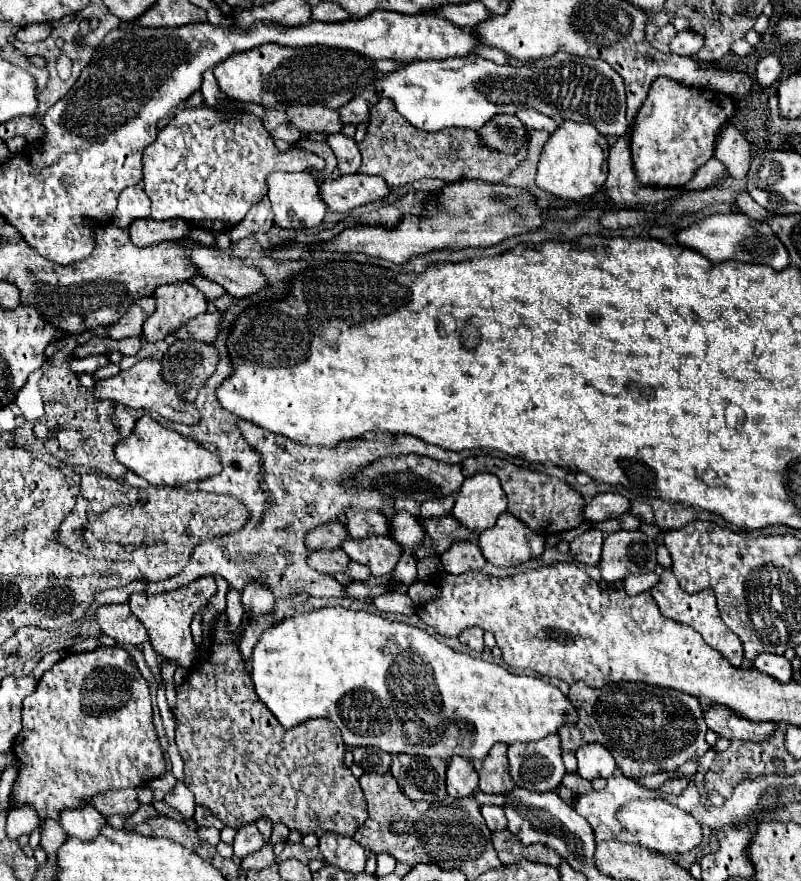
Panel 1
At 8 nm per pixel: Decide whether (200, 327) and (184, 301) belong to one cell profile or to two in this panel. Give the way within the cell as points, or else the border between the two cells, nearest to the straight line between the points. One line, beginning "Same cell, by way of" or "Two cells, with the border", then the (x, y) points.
Two cells, with the border (175, 334), (177, 328), (183, 327), (189, 320), (195, 319), (198, 315), (207, 312)

